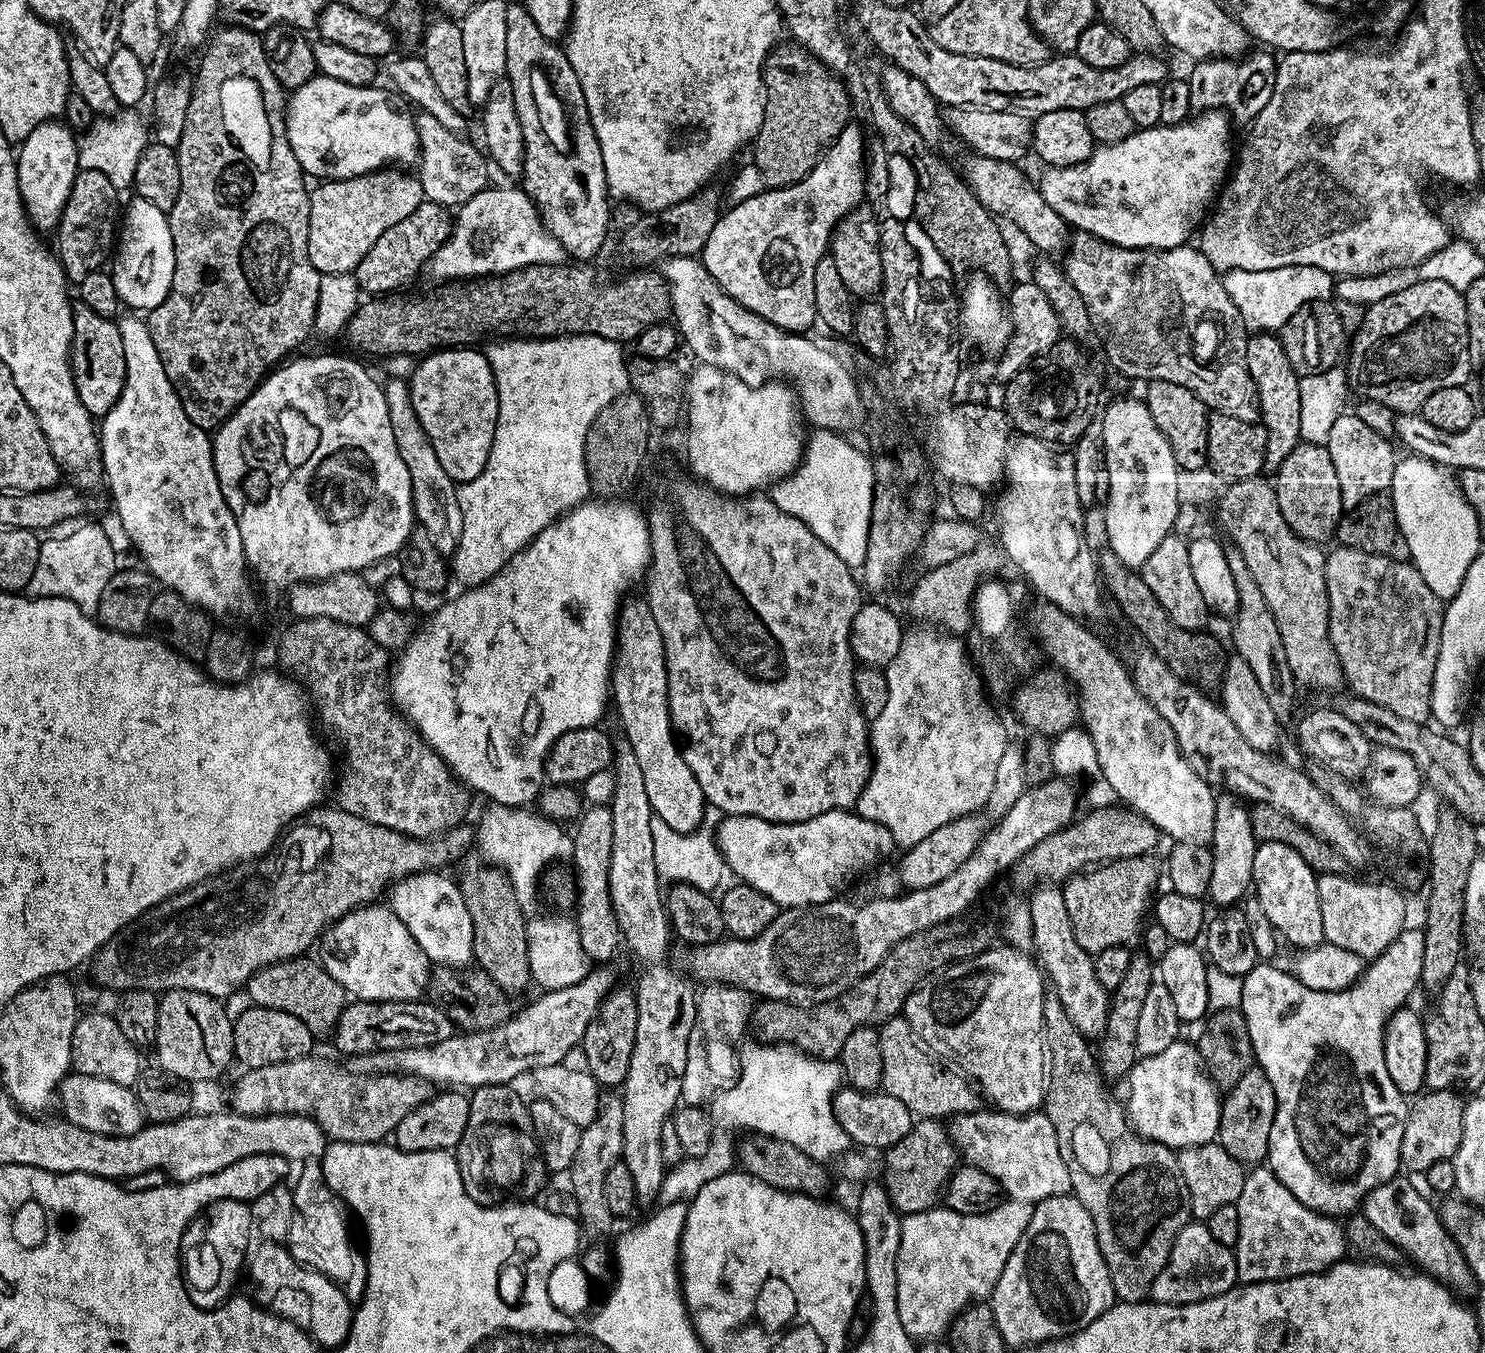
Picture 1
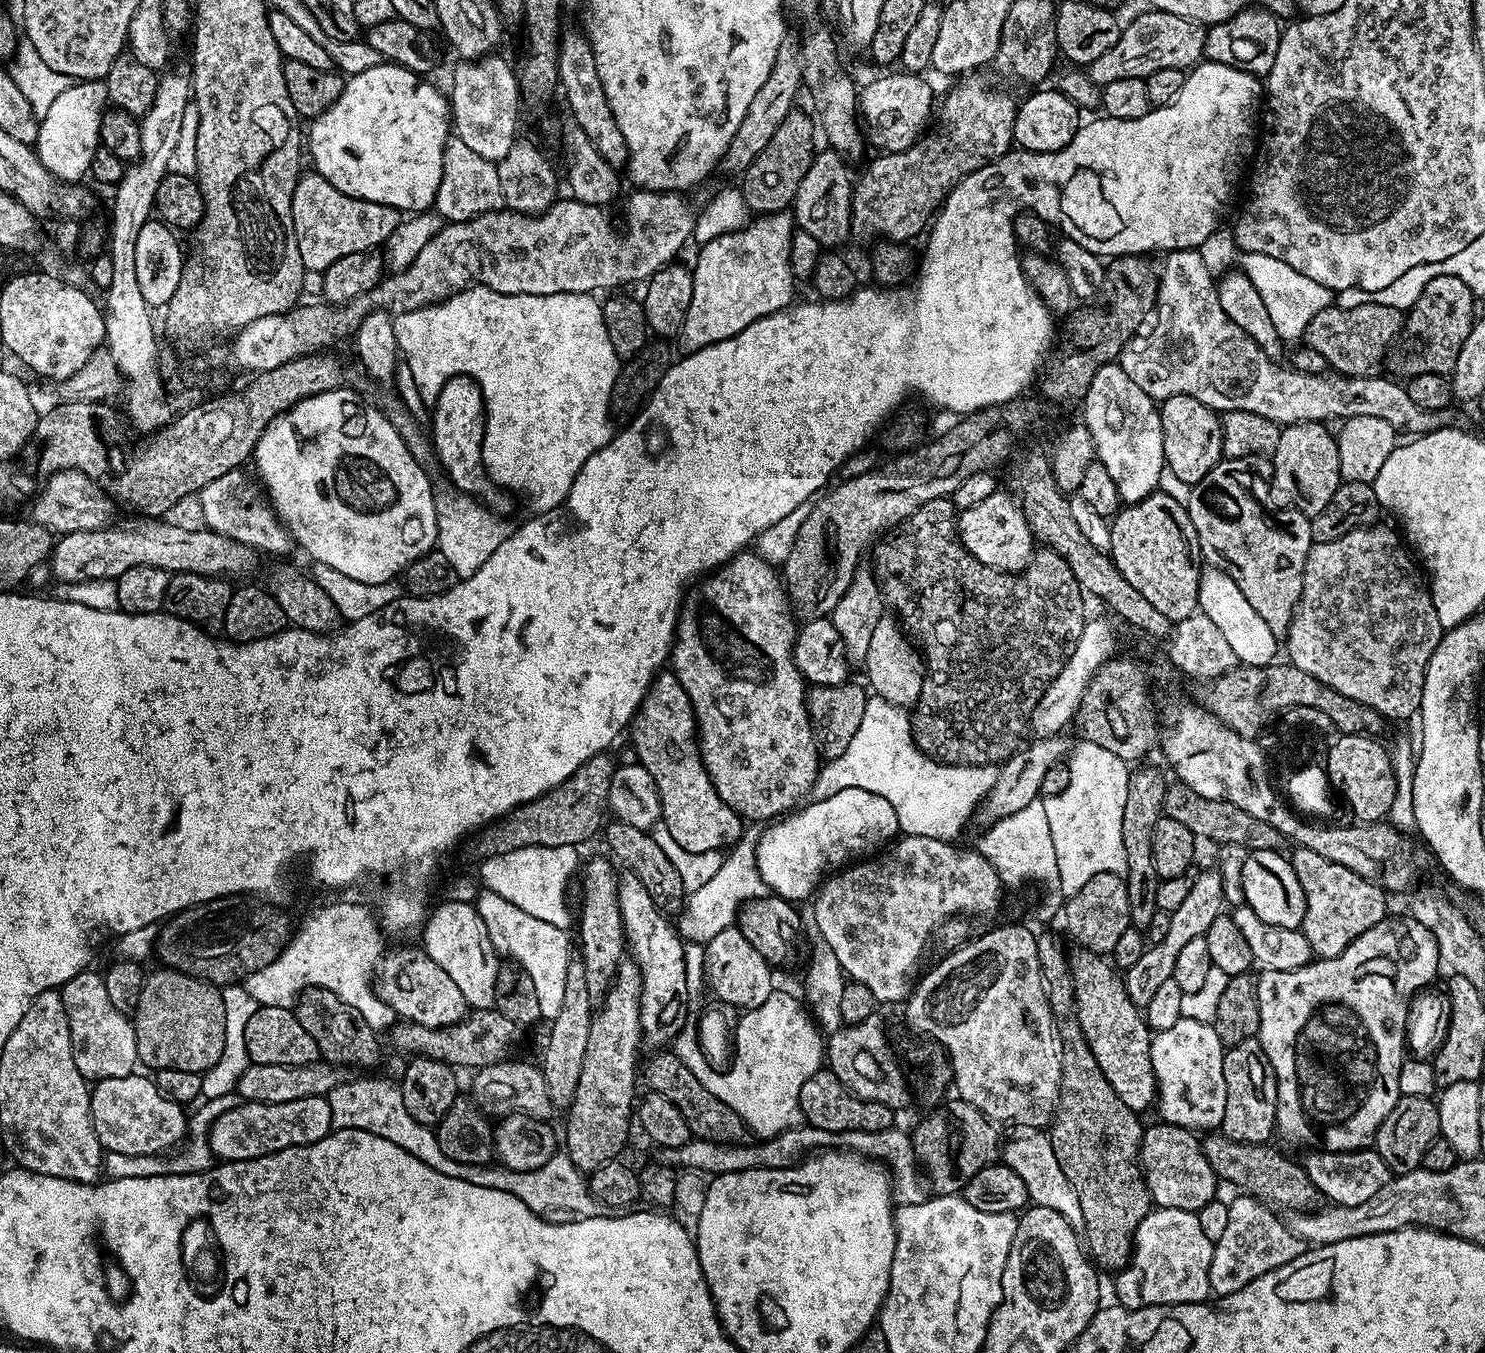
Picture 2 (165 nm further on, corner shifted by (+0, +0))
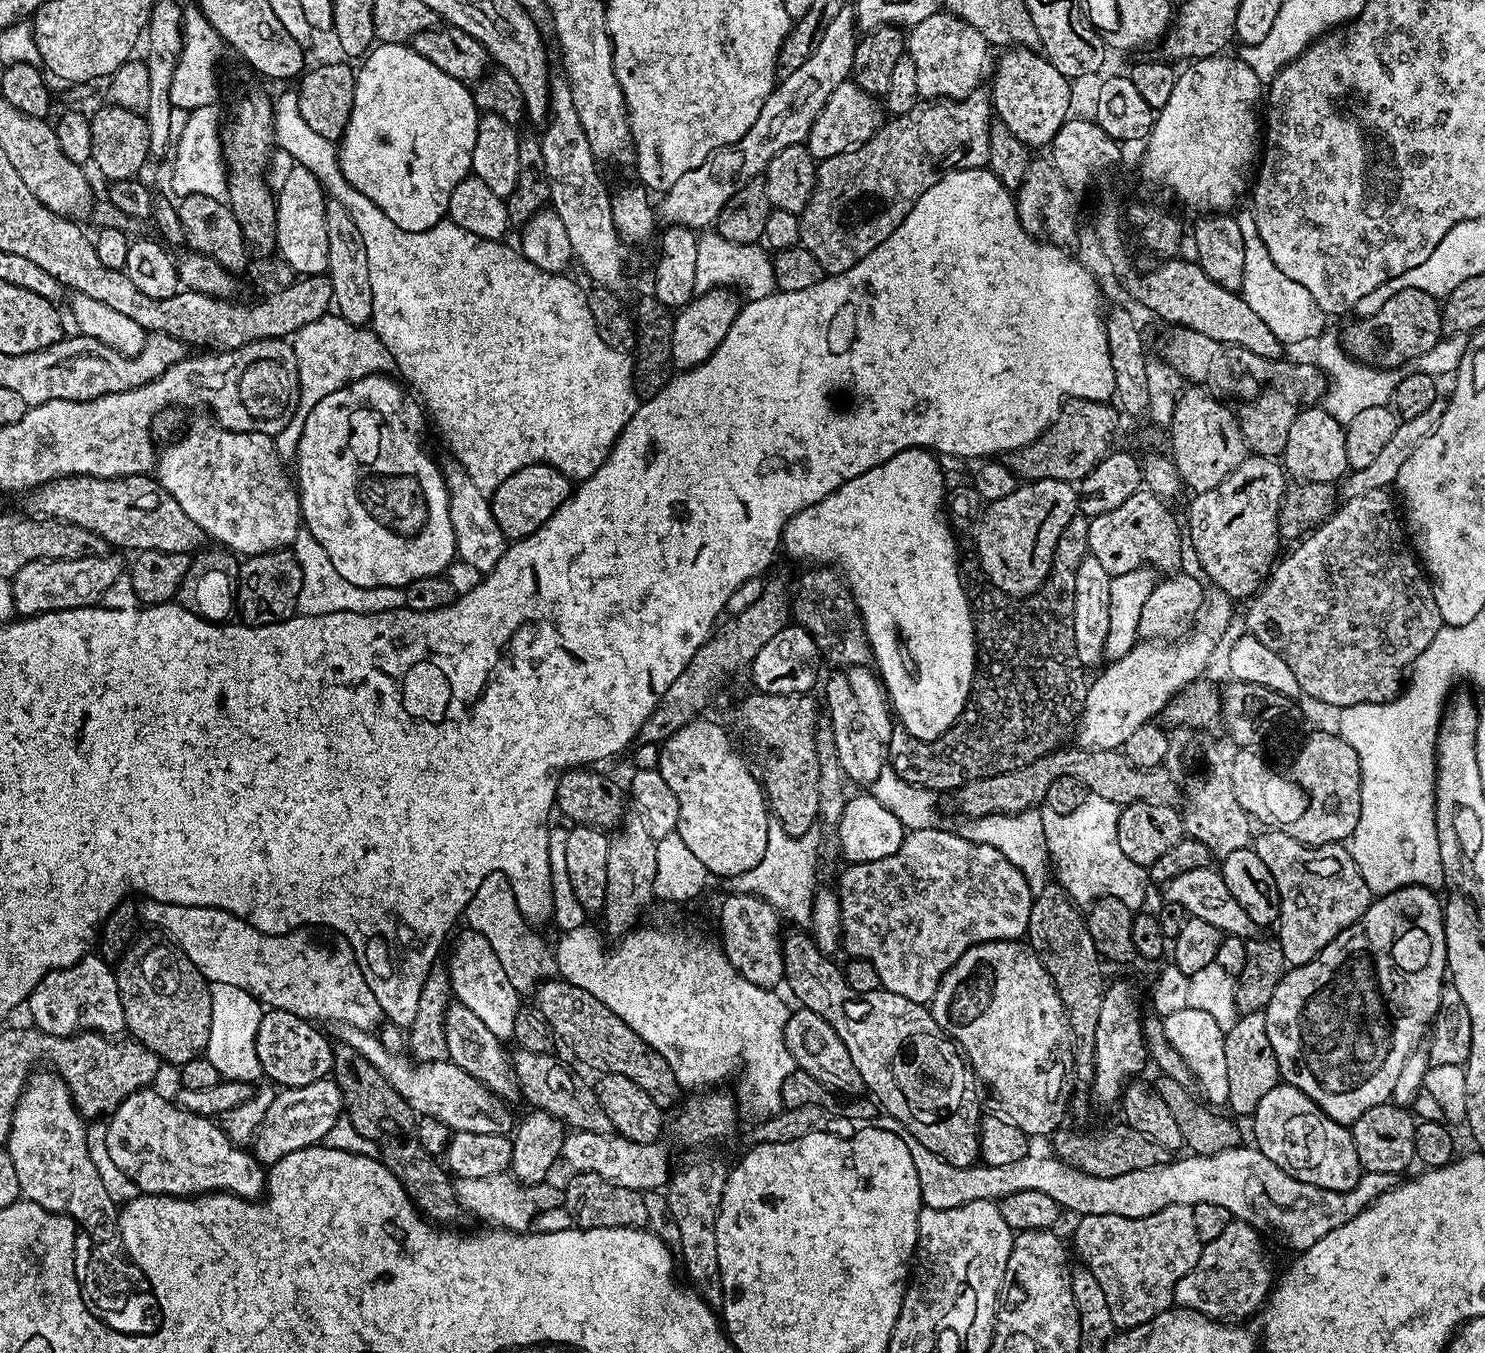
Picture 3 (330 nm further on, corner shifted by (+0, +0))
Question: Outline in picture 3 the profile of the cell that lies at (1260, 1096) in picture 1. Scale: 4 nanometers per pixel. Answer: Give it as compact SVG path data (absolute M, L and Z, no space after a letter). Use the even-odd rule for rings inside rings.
M1246 1012L1237 1015L1234 1026L1224 1033L1226 1046L1226 1078L1230 1082L1230 1094L1227 1107L1233 1108L1244 1118L1251 1117L1256 1111L1258 1102L1276 1084L1281 1083L1278 1062L1270 1046L1270 1034L1266 1034L1266 1018L1263 1012Z

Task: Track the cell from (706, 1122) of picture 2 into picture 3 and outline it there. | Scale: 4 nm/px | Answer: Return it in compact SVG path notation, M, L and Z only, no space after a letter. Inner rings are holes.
M559 978L545 980L534 992L535 1007L550 1022L552 1032L561 1045L568 1044L568 1048L588 1068L593 1068L596 1074L609 1072L610 1074L622 1074L630 1078L637 1086L642 1086L654 1102L665 1110L672 1110L677 1107L682 1096L680 1083L674 1078L666 1058L658 1054L614 1010L610 1010L594 994L574 986L570 982Z

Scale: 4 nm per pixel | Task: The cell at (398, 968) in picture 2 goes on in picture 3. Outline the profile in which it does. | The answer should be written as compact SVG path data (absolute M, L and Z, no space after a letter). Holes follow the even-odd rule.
M458 1002L449 1003L444 1015L446 1050L448 1059L457 1064L466 1074L478 1078L491 1092L505 1102L512 1102L520 1096L520 1087L512 1069L509 1049L479 1020L466 1006Z

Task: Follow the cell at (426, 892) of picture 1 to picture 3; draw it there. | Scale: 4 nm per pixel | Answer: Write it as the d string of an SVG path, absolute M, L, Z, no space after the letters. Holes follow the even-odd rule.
M464 930L452 948L452 957L446 961L446 967L452 982L452 995L458 1003L472 1011L488 1027L490 1034L494 1034L501 1042L511 1041L514 1018L518 1018L522 996L506 978L506 973L486 938L476 931Z

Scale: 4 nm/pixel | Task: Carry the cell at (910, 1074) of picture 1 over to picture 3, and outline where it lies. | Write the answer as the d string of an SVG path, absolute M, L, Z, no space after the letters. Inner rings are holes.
M800 1006L797 1009L797 1012L795 1009L789 1015L784 1031L786 1050L790 1050L793 1065L812 1075L829 1090L845 1092L848 1096L856 1096L855 1098L863 1097L866 1089L862 1082L862 1074L858 1074L850 1053L847 1052L846 1046L842 1046L842 1038L834 1034L830 1022L818 1018L818 1014L814 1014L814 1010L809 1008Z

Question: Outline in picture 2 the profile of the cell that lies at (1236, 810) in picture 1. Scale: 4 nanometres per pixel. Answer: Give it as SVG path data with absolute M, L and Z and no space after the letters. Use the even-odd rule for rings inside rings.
M1216 870L1195 873L1192 876L1190 894L1186 894L1186 899L1182 901L1182 906L1178 906L1178 910L1170 913L1170 931L1167 932L1166 939L1157 944L1148 944L1142 958L1138 958L1138 963L1123 973L1124 988L1137 1008L1147 1009L1150 998L1154 998L1154 993L1162 987L1162 982L1171 980L1174 974L1174 961L1186 946L1186 942L1205 936L1210 930L1210 922L1222 915L1225 908L1223 875Z

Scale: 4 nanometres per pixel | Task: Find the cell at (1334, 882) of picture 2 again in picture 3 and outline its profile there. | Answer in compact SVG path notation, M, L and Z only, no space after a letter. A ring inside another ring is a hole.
M1264 830L1255 837L1254 850L1258 858L1262 858L1266 870L1278 886L1280 899L1280 919L1278 921L1278 939L1282 946L1284 963L1288 966L1310 962L1331 940L1342 930L1346 930L1372 905L1374 899L1370 886L1366 886L1366 878L1358 870L1351 851L1343 843L1306 845L1290 838L1290 834L1282 834Z

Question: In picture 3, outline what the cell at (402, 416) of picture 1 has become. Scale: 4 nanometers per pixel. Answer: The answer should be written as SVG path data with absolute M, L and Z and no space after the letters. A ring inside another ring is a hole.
M329 199L324 205L326 238L328 239L328 267L326 275L332 284L334 308L346 322L364 326L372 319L372 295L370 294L370 265L366 258L366 246L354 218L346 214L342 202Z

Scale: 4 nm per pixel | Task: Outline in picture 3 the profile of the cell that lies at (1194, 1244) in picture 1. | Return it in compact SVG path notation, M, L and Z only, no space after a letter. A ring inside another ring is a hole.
M1189 1205L1166 1206L1166 1210L1158 1210L1158 1214L1150 1214L1146 1218L1122 1218L1118 1214L1094 1214L1081 1216L1075 1221L1076 1233L1072 1240L1076 1243L1076 1252L1083 1263L1098 1278L1098 1286L1102 1286L1102 1294L1106 1294L1106 1302L1110 1302L1110 1314L1117 1329L1123 1330L1142 1326L1142 1322L1150 1322L1159 1312L1173 1307L1172 1295L1182 1278L1194 1270L1200 1257L1202 1247L1198 1238L1198 1230L1194 1230L1194 1214Z

